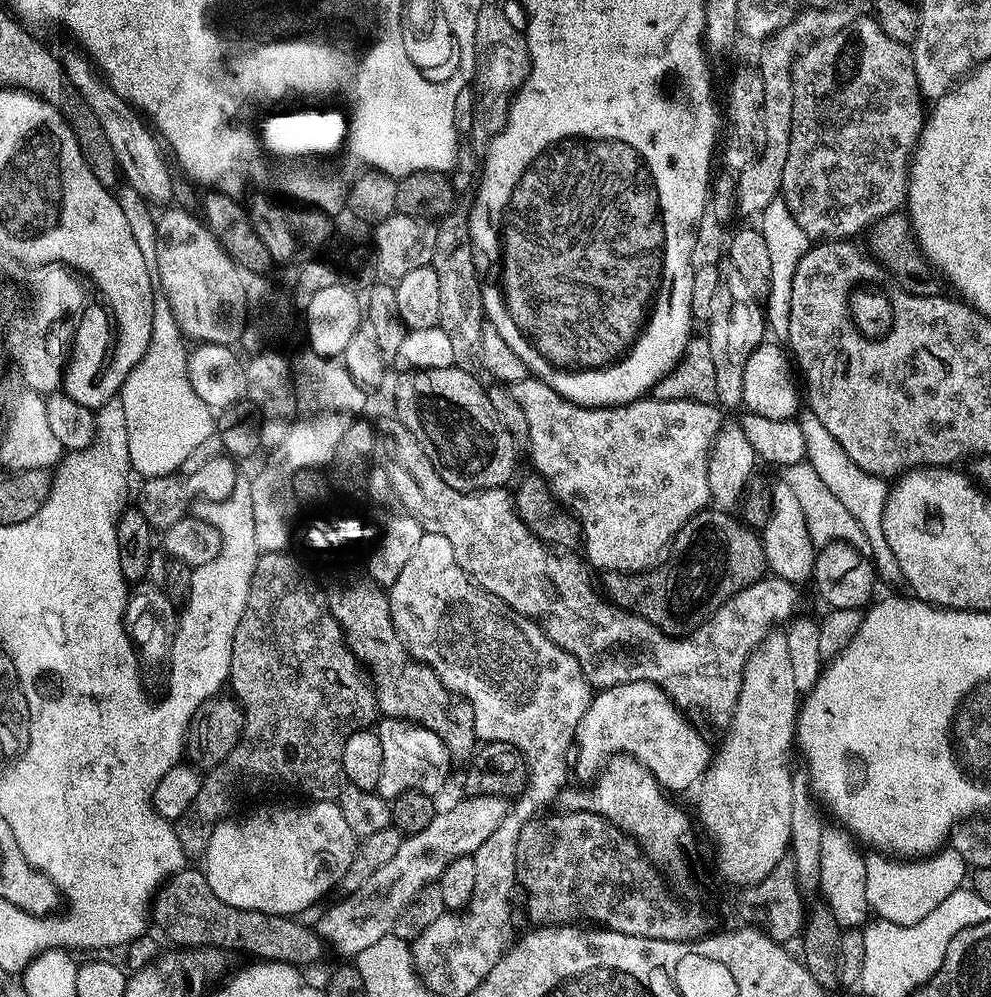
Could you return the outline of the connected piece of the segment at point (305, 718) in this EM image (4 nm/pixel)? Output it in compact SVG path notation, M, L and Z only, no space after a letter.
M287 551L265 552L256 559L246 610L242 610L238 630L234 630L228 671L231 691L244 710L244 735L228 757L201 779L194 802L175 821L176 842L185 857L203 857L214 826L231 813L228 811L235 806L240 792L244 796L256 796L277 788L280 792L301 792L304 795L301 797L312 800L339 801L346 783L342 770L346 738L377 719L375 691L344 640L344 631L334 618L325 589L319 588L315 578L288 555Z

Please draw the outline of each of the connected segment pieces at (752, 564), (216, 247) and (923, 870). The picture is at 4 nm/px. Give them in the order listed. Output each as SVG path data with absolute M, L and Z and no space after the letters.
M719 510L700 512L689 518L672 539L668 561L666 556L663 562L642 572L603 573L607 599L617 608L646 618L668 636L695 632L718 606L766 575L768 562L761 537L734 517Z
M168 206L156 216L155 279L170 302L172 316L189 341L200 344L235 345L250 320L241 269L216 241L215 234L199 215L191 216L177 206Z
M945 846L939 852L923 858L893 858L883 854L872 854L866 859L866 898L869 909L879 919L889 920L898 926L914 926L914 922L922 922L930 910L936 909L954 890L958 890L969 875L970 866L951 846Z

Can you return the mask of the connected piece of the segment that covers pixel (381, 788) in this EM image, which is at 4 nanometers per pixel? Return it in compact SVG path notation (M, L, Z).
M384 718L375 725L374 731L382 742L382 775L378 778L376 791L383 800L391 802L407 792L421 792L435 797L436 792L443 790L454 761L434 730L426 730L409 720Z

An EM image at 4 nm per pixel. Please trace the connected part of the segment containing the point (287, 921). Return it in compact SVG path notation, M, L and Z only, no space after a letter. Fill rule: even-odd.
M189 866L181 867L171 873L168 879L160 885L159 892L154 897L154 903L150 909L151 919L173 940L176 944L188 948L184 950L198 950L203 946L216 948L234 948L238 952L250 952L264 962L275 962L278 964L295 964L305 966L312 964L320 956L322 941L311 927L299 924L299 919L291 916L279 916L278 914L266 914L258 910L242 910L238 906L230 906L210 890L210 882L206 882L203 871L196 872Z

